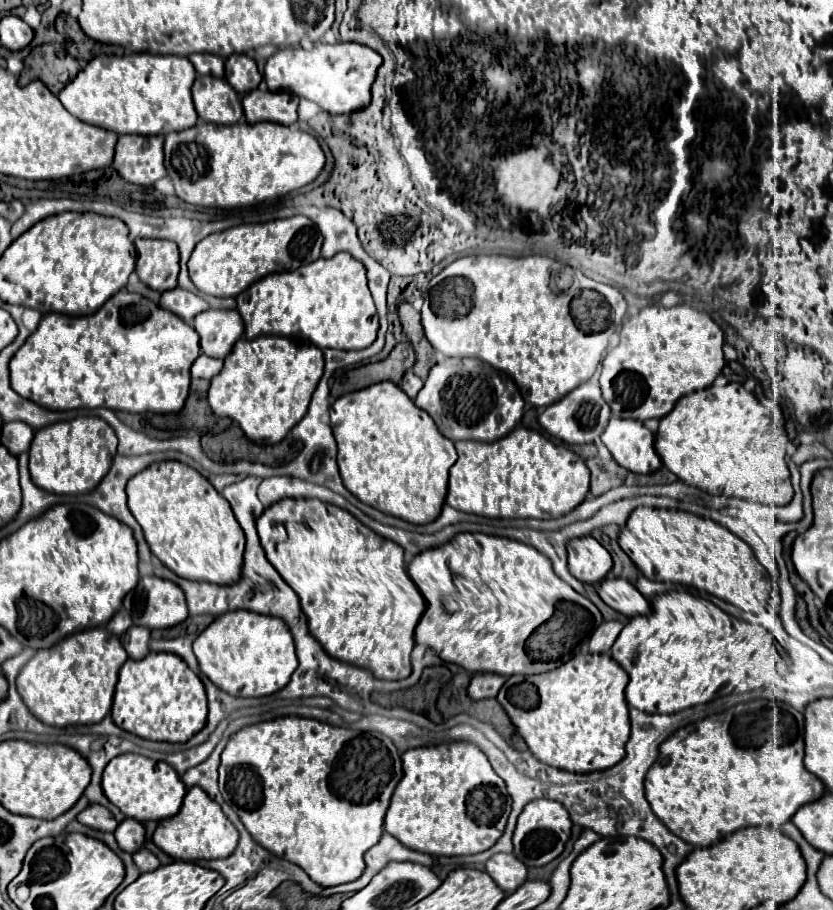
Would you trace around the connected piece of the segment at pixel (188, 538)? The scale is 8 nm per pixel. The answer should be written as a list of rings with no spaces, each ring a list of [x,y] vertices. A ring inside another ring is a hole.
[[[167,460],[151,464],[127,482],[129,510],[141,524],[151,552],[189,580],[235,584],[243,568],[245,534],[229,502],[191,466]]]

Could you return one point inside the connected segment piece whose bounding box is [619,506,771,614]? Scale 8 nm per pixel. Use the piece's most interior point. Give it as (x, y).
(669, 545)

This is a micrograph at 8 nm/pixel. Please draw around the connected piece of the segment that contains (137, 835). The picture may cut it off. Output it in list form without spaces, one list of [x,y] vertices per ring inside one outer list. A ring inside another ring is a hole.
[[[125,818],[113,834],[115,834],[121,850],[131,852],[131,854],[137,852],[145,842],[145,826],[133,818]]]

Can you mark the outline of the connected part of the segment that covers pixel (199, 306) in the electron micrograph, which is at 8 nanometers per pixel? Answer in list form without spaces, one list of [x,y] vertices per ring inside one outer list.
[[[179,286],[173,288],[173,290],[165,290],[161,294],[159,306],[177,314],[177,316],[181,316],[181,320],[185,320],[187,324],[193,324],[193,318],[199,312],[205,312],[209,308],[209,304],[201,296],[197,296],[189,290],[183,290]]]

